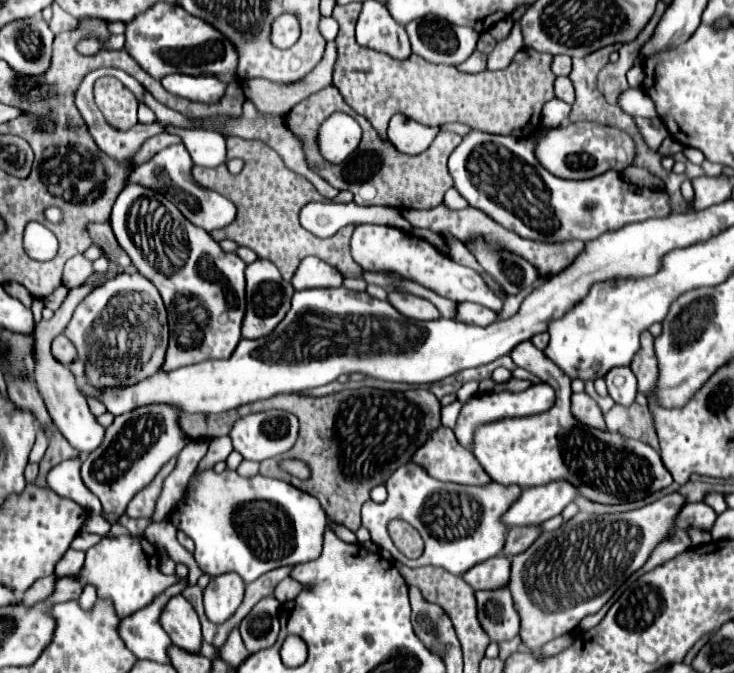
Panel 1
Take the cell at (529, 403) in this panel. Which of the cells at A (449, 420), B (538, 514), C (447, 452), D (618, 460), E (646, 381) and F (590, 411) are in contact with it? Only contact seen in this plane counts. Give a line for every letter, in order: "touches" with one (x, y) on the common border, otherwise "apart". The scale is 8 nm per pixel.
A: touches (457, 416)
B: apart
C: touches (459, 441)
D: touches (518, 417)
E: apart
F: apart

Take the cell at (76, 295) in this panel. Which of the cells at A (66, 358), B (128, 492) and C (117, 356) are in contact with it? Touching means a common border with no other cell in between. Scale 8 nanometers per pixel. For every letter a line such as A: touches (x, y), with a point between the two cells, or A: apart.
A: touches (53, 355)
B: touches (98, 446)
C: touches (85, 296)

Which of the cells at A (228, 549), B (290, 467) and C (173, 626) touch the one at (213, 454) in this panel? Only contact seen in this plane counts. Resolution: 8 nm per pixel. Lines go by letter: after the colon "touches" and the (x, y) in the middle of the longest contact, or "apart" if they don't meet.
A: touches (203, 470)
B: apart
C: apart

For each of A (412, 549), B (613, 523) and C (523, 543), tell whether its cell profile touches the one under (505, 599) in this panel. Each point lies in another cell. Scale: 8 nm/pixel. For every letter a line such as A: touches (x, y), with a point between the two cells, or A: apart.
A: apart
B: touches (515, 609)
C: apart

